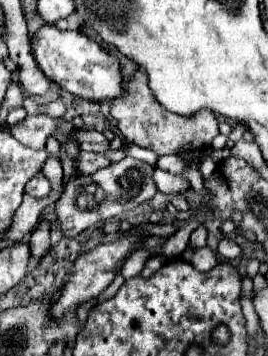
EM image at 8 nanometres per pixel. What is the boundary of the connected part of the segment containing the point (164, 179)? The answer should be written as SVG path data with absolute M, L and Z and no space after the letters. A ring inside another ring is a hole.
M156 168L156 172L154 172L154 182L162 194L178 196L178 194L186 194L190 190L190 184L182 174L170 174L160 168Z

